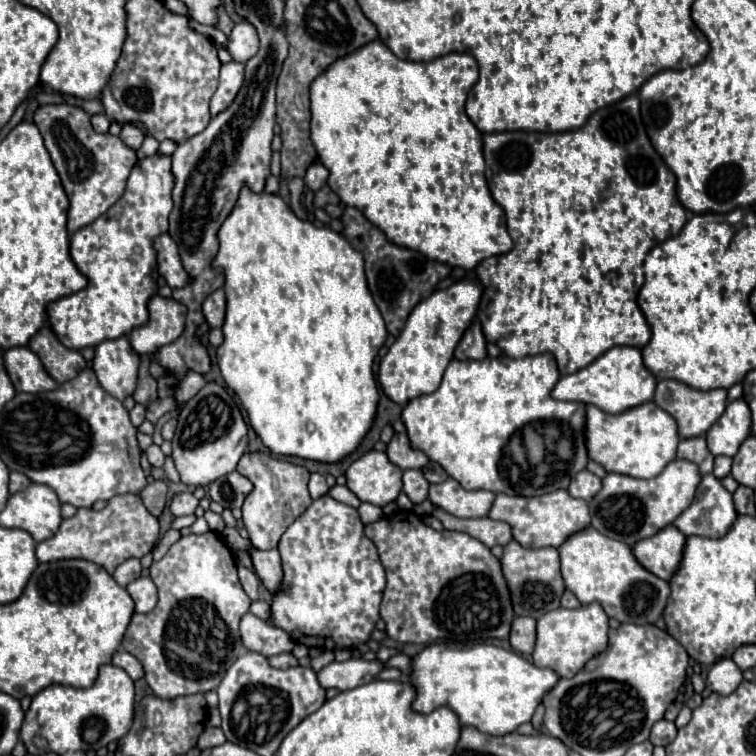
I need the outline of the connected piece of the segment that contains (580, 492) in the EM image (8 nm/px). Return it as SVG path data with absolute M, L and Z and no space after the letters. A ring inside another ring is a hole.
M582 470L582 472L578 472L578 474L572 478L568 492L570 492L574 498L592 500L592 498L600 492L600 488L602 488L602 480L600 480L596 474L592 474L592 472L588 472L588 470Z

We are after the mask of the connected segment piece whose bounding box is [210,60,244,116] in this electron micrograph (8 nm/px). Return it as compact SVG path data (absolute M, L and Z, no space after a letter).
M234 60L228 64L222 64L220 86L214 92L212 102L210 102L210 114L212 116L226 110L226 106L230 106L230 102L236 98L240 86L242 86L242 80L244 80L244 64L234 62Z

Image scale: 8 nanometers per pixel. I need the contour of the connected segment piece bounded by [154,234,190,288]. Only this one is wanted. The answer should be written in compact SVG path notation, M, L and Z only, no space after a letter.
M162 234L154 240L154 246L158 250L158 272L166 278L170 288L184 288L190 282L190 276L182 266L176 242L170 234Z

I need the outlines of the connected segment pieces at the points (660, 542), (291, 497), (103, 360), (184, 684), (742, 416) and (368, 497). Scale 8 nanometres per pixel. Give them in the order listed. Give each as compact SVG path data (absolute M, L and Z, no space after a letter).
M666 526L652 538L638 542L632 550L638 562L662 580L670 580L682 560L686 536L676 526Z
M244 454L238 462L238 472L254 482L254 492L246 498L242 506L242 522L256 550L272 550L278 546L278 538L284 534L286 526L302 514L312 498L308 494L310 472L302 466L278 460L270 454Z
M128 338L104 340L96 346L94 374L100 386L118 400L132 396L138 382L140 354L130 346Z
M214 532L202 536L196 534L182 536L176 544L170 546L170 550L162 560L150 566L150 576L158 586L160 596L158 606L154 608L154 612L146 616L142 614L132 616L132 622L124 634L122 648L142 662L146 670L146 682L150 684L150 688L158 698L170 700L178 696L216 690L230 664L234 664L236 658L242 656L242 652L246 652L240 640L238 622L248 612L250 598L240 586L230 548Z
M742 398L730 402L726 412L706 434L710 452L714 456L720 454L734 456L740 444L750 436L750 428L752 428L752 414L748 404Z
M368 452L358 458L346 472L348 488L374 506L386 506L402 492L402 470L392 464L386 452Z

